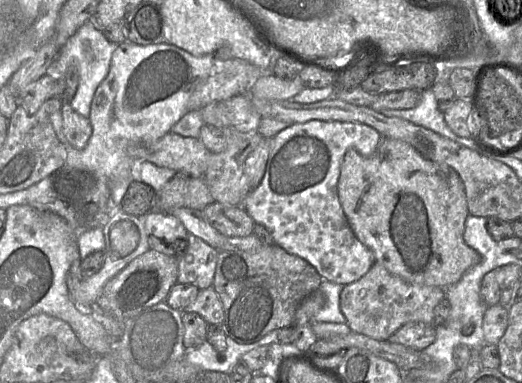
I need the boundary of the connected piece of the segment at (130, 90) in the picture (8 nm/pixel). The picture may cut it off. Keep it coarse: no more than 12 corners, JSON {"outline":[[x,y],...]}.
{"outline":[[128,40],[65,167],[109,180],[187,112],[249,94],[270,70],[229,48],[194,56]]}

